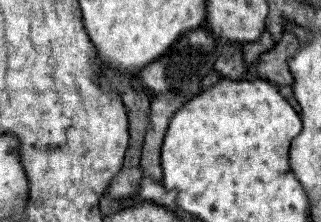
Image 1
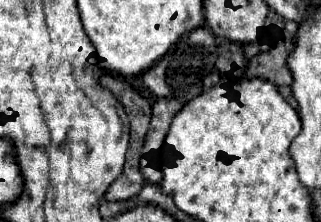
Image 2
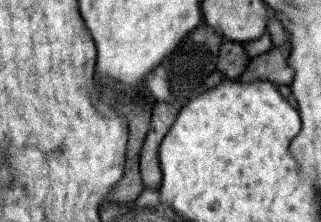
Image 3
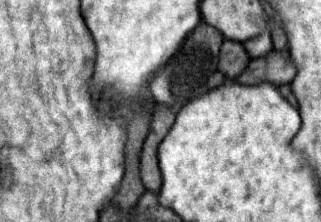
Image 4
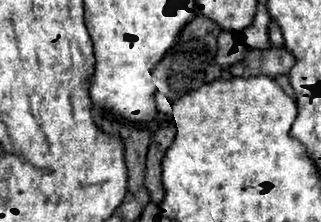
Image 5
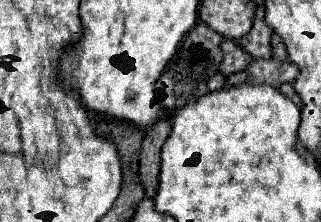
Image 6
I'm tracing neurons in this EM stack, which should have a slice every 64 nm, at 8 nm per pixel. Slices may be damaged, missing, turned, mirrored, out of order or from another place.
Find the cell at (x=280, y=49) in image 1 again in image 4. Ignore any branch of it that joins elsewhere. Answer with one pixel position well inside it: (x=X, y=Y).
(x=276, y=68)

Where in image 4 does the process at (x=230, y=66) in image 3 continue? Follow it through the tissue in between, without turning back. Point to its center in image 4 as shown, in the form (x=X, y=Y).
(x=234, y=59)

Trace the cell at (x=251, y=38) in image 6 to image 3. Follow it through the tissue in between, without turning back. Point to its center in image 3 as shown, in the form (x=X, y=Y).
(x=255, y=48)

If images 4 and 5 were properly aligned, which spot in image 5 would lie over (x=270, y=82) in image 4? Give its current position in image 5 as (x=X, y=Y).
(x=267, y=73)

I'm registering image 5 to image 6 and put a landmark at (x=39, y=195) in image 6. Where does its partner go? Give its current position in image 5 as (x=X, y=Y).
(x=42, y=204)

